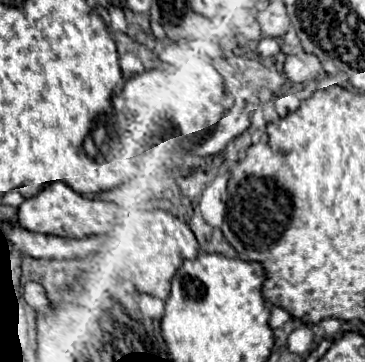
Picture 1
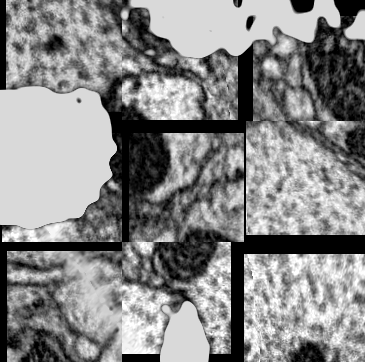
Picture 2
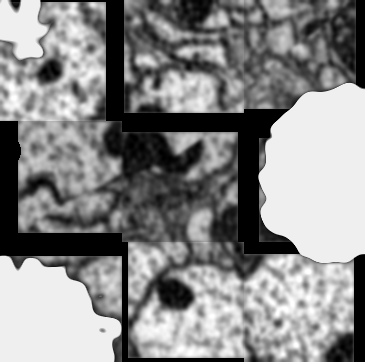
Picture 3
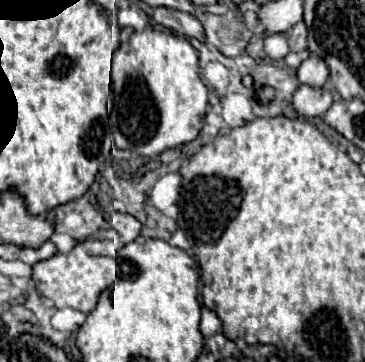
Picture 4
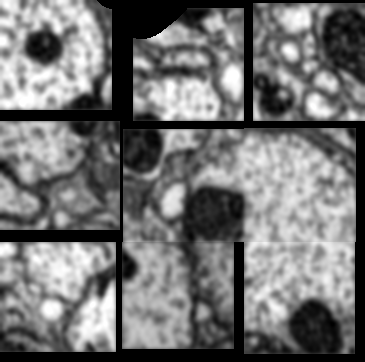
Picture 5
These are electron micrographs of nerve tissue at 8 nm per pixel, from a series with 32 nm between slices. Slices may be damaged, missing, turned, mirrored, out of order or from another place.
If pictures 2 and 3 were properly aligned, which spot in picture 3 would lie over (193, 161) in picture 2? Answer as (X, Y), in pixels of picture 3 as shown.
(226, 144)

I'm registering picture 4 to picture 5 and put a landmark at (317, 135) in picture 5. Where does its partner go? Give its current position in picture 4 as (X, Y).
(320, 127)

